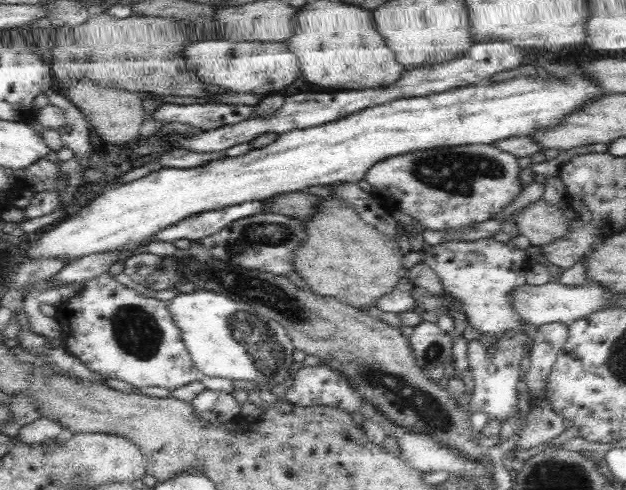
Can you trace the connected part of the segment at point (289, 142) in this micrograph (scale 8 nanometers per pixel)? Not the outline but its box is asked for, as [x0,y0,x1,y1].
[16,76,606,265]

